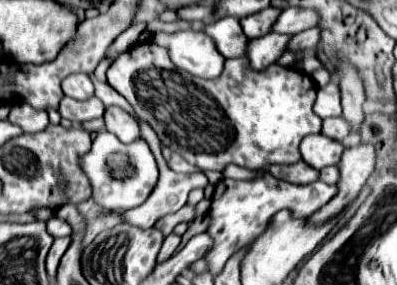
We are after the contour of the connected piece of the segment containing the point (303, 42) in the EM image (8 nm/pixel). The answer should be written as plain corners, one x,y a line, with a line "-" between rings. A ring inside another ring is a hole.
307,29
307,31
301,31
297,35
293,35
285,47
285,51
289,53
299,53
299,51
305,51
305,49
311,49
315,47
319,41
319,29

